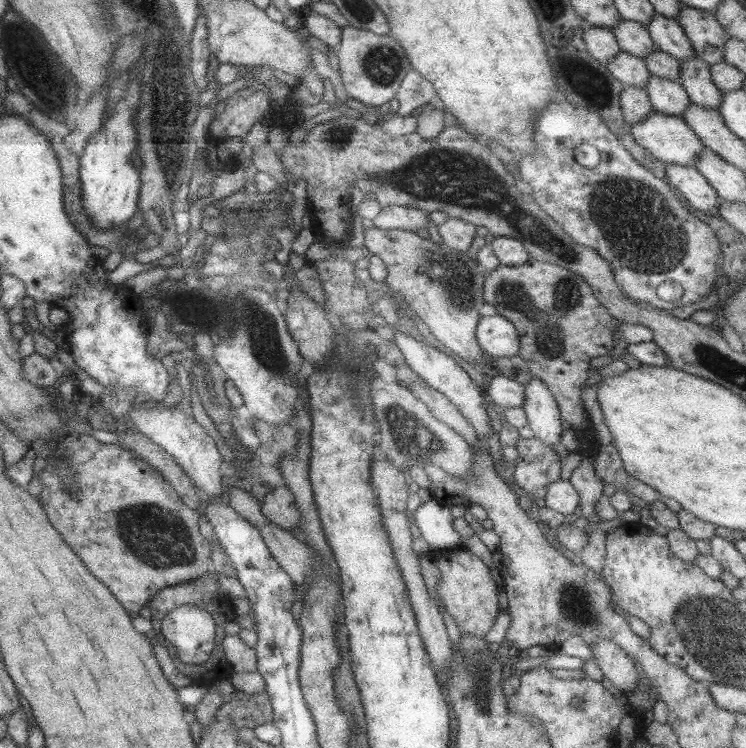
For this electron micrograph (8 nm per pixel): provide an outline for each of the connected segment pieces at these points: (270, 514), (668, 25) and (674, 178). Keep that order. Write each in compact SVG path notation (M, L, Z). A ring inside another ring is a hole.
M287 487L271 488L270 492L264 495L260 504L261 512L275 526L289 532L291 528L298 526L300 510Z
M655 13L645 27L657 48L676 58L677 62L695 55L689 39L676 19L668 19Z
M664 163L665 180L677 192L685 198L695 210L708 213L709 216L718 216L718 208L724 201L716 193L716 190L695 170L695 167L683 166L673 163Z

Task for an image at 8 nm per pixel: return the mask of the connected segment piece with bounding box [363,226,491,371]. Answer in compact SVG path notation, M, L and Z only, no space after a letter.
M369 227L364 231L363 244L386 266L383 286L402 297L439 344L474 368L491 371L475 339L477 322L481 318L479 309L485 304L483 265L445 244L435 244L417 233L401 229Z

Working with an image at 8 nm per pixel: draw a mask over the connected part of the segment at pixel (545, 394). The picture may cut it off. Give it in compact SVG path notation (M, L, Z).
M531 377L523 385L523 400L520 406L525 412L527 425L533 436L551 447L560 442L562 430L567 426L560 418L557 403L541 380Z

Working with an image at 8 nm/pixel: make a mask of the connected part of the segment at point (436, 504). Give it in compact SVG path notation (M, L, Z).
M437 499L421 502L412 514L421 538L432 550L444 551L462 546L463 538L452 527L453 517L449 513L449 508Z

